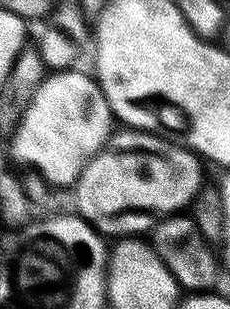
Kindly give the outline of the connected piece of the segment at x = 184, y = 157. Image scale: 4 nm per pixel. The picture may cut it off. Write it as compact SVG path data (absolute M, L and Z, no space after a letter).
M127 128L122 132L124 134L119 134L119 132L111 134L106 145L95 158L89 160L83 173L73 185L76 206L74 209L78 217L85 219L104 236L110 236L110 234L139 236L150 231L153 218L147 214L166 216L186 211L188 209L186 206L198 196L199 189L203 186L204 163L194 150L188 150L187 147L178 146L176 142L160 135L148 134L142 130Z

